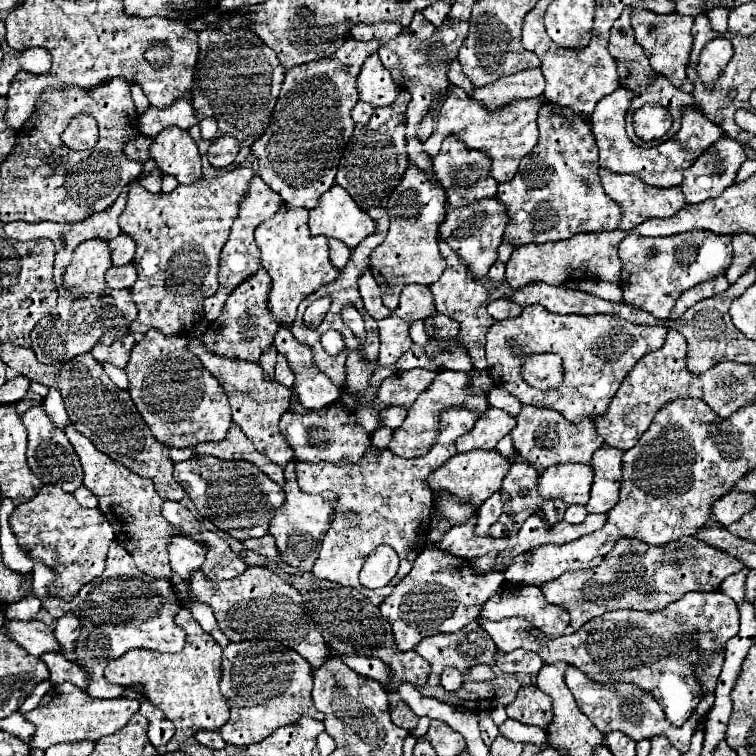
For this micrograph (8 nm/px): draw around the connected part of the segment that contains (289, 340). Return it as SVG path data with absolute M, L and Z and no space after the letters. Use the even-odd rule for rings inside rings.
M290 328L278 329L274 336L274 346L282 356L286 356L288 366L294 372L294 392L306 410L320 410L340 398L342 390L336 388L324 372L320 372L320 368L312 362L312 350L298 342Z

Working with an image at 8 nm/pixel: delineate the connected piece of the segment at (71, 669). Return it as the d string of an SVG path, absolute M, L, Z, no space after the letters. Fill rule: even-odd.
M52 652L52 654L44 654L42 660L46 662L46 666L50 668L50 682L52 684L62 684L62 682L72 682L76 686L80 686L82 690L86 690L86 680L84 680L84 672L80 670L78 664L68 662L60 652Z

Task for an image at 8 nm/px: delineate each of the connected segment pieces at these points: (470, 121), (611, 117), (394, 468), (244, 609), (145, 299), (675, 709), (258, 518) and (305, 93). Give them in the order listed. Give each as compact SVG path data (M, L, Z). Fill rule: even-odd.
M452 88L446 102L442 104L436 132L424 142L424 150L430 156L436 156L440 150L440 144L446 136L454 134L460 140L464 140L470 148L478 148L482 152L488 152L492 156L492 178L496 182L508 182L514 178L520 160L536 146L538 142L538 110L544 104L542 98L528 98L512 102L496 112L490 112L482 106L482 102L474 102L462 88Z
M618 88L616 92L612 92L604 100L600 100L592 114L592 132L594 132L596 144L600 148L600 166L610 168L612 172L618 172L618 174L634 174L650 186L658 186L658 188L678 186L682 182L682 172L688 166L692 166L698 160L698 156L704 150L708 150L708 146L716 144L716 140L720 140L720 136L724 136L724 132L716 124L706 120L702 112L698 112L694 108L684 108L682 128L674 138L662 142L660 146L648 148L648 150L638 148L626 136L626 130L624 130L624 114L628 110L632 96L634 96L632 90Z
M446 408L446 410L440 414L440 432L438 432L436 442L432 444L432 448L430 448L424 456L420 456L420 458L412 458L412 460L398 458L398 456L394 456L390 450L368 448L368 452L362 456L362 460L360 460L358 464L350 464L350 462L348 462L348 464L346 464L346 462L342 462L342 464L328 464L328 462L324 462L324 464L308 464L308 462L296 462L296 476L298 476L298 484L300 484L300 490L302 490L302 492L306 492L306 494L318 494L318 492L330 490L330 492L334 492L336 498L338 498L338 504L336 504L336 518L332 520L330 530L326 532L326 536L324 536L324 540L322 540L322 550L320 550L320 556L318 556L314 568L312 568L312 574L314 574L318 580L330 580L330 582L338 582L338 584L342 584L342 586L350 586L350 588L360 590L360 592L362 592L374 606L382 604L382 600L384 600L386 596L390 596L390 592L392 592L392 586L390 586L390 584L396 586L396 584L398 584L398 582L412 570L412 564L414 564L416 556L426 548L426 542L428 542L428 530L430 530L430 508L432 508L432 490L426 486L426 476L428 476L430 472L434 472L436 468L440 468L442 464L446 464L446 462L456 454L456 438L462 436L462 434L466 434L468 430L472 430L478 418L480 418L480 414L478 414L478 412L472 412L472 410L468 410L468 408ZM380 544L388 544L388 546L392 546L392 548L398 552L398 556L400 556L400 568L398 568L398 574L394 576L394 580L392 580L388 586L384 586L384 588L380 588L380 590L364 590L364 588L360 586L360 582L358 582L358 572L360 572L360 568L362 568L366 556L368 556L376 546L380 546Z
M250 566L244 574L222 582L212 582L198 570L192 572L190 582L190 592L194 594L194 598L214 608L218 626L230 638L230 642L242 642L250 638L276 640L296 650L304 660L308 660L312 670L324 664L328 646L312 618L306 614L300 592L272 574L268 568Z
M238 166L222 176L178 186L170 194L150 194L138 182L130 184L126 208L120 216L120 230L136 242L134 266L138 280L132 284L130 294L138 316L130 324L130 334L146 334L150 328L164 334L188 334L204 318L204 290L218 288L220 252L252 176L250 168Z
M688 592L662 612L606 612L604 616L584 624L578 632L552 640L520 618L504 618L498 622L478 620L478 624L490 634L502 652L524 648L536 652L546 664L558 660L572 664L598 684L636 684L640 690L652 694L674 726L682 726L700 704L700 696L704 696L704 690L700 690L700 680L694 676L696 668L700 666L704 652L710 652L710 648L724 652L726 640L736 636L738 608L734 600L722 592ZM688 632L692 632L692 640L696 640L696 654L684 648L684 636L688 636Z
M214 456L190 458L174 464L174 478L182 484L204 520L210 520L218 530L228 532L240 542L268 534L268 524L286 498L280 484L272 482L260 468L248 462L226 462Z
M350 38L350 40L344 40L344 44L340 46L340 50L336 54L332 54L328 58L322 58L322 60L316 60L316 62L310 62L310 64L294 66L286 72L280 96L278 96L278 102L276 102L276 110L274 110L274 116L272 116L272 124L252 144L252 152L258 156L258 164L260 164L258 174L260 174L260 178L276 194L280 194L282 200L288 206L312 210L316 206L316 200L320 200L320 196L324 192L328 192L328 188L332 188L344 144L350 140L352 130L354 130L350 110L358 102L356 78L358 78L358 72L360 72L364 60L370 54L378 52L378 46L380 44L376 40L358 42L358 40Z

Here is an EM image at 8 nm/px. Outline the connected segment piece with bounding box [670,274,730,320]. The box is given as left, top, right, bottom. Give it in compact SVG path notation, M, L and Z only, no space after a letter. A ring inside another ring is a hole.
M722 274L722 276L716 276L716 278L712 278L712 280L706 280L704 284L698 284L696 288L690 288L690 290L684 292L684 296L680 296L680 300L674 304L674 308L672 308L672 312L670 312L670 318L672 318L672 320L680 318L680 316L686 312L688 306L694 306L698 300L712 298L712 296L716 296L716 294L722 294L728 286L730 286L730 284L728 284L726 276Z

